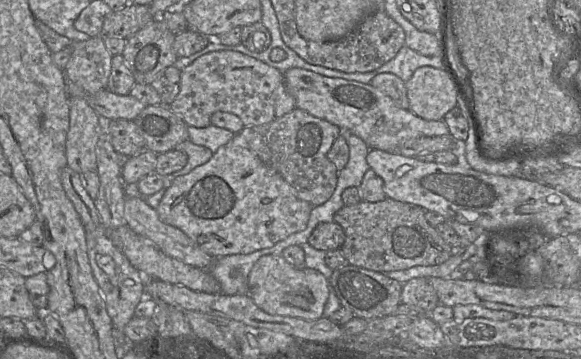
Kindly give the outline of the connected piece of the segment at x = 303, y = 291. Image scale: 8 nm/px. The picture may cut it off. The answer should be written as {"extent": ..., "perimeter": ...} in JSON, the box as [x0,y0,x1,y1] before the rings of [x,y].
{"extent":[248,256,330,320],"perimeter":[[[262,256],[248,276],[248,295],[255,304],[271,315],[316,320],[323,317],[330,292],[329,280],[318,270],[290,265],[283,256]]]}

